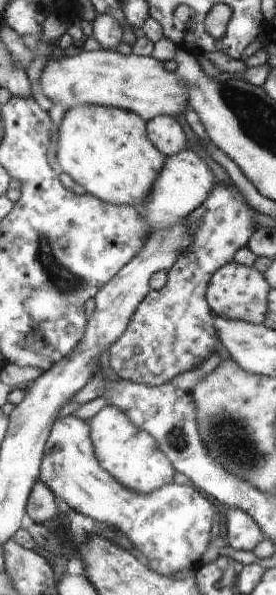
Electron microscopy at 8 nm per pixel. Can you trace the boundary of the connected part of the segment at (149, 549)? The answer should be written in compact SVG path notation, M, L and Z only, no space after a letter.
M69 415L53 423L44 446L38 480L41 480L55 497L65 500L64 508L73 508L76 512L93 519L95 523L106 523L109 528L115 527L127 537L133 548L146 560L148 569L154 573L173 578L178 572L186 570L187 575L195 576L196 571L203 566L201 556L209 546L213 517L217 512L211 499L194 489L193 485L177 485L175 482L160 486L149 494L128 489L101 468L93 450L87 421Z

